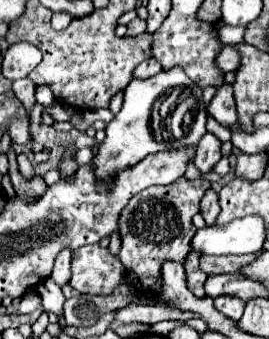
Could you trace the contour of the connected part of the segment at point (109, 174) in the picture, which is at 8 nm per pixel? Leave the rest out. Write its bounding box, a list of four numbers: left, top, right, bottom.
[92,69,206,185]

